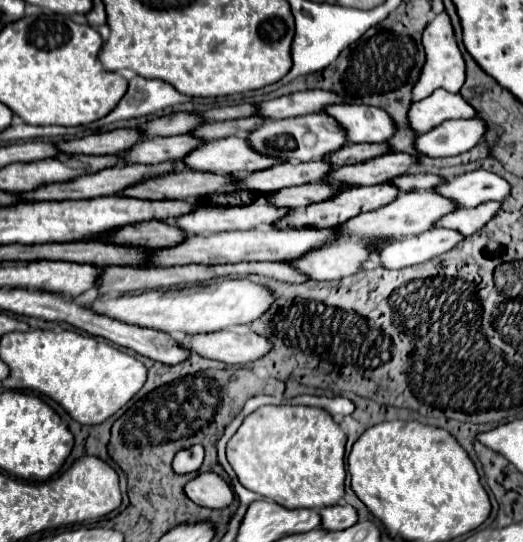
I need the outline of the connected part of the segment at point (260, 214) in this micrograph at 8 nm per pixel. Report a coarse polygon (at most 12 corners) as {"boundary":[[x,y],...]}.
{"boundary":[[267,198],[173,220],[187,234],[271,228],[291,208]]}

